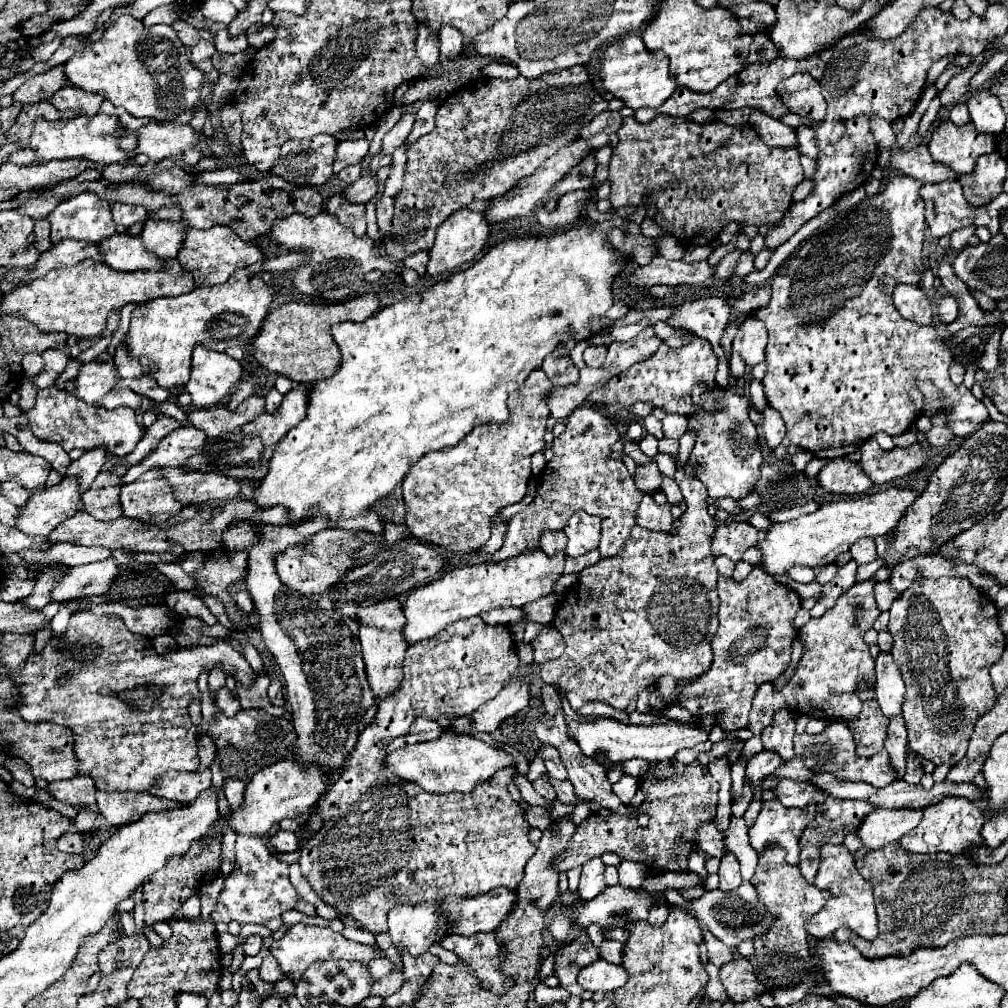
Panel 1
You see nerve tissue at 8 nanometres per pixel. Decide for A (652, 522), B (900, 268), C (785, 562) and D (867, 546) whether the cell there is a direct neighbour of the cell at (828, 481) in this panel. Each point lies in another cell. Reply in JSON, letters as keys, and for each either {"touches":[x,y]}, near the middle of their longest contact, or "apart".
{"A":"apart","B":{"touches":[837,457]},"C":{"touches":[867,491]},"D":"apart"}

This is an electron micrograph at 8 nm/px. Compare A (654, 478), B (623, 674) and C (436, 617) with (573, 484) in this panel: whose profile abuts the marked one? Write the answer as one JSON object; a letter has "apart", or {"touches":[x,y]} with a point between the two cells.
{"A":{"touches":[636,486]},"B":{"touches":[622,544]},"C":{"touches":[513,556]}}

